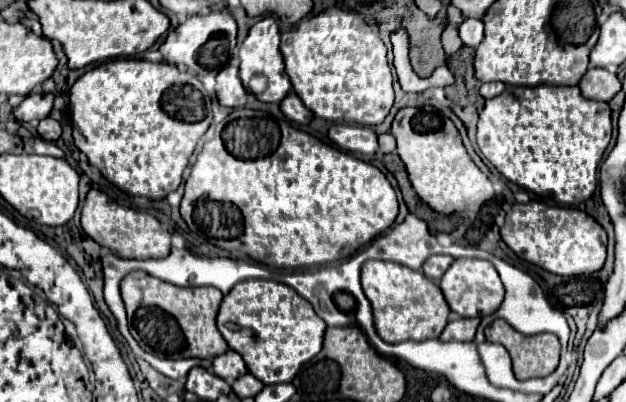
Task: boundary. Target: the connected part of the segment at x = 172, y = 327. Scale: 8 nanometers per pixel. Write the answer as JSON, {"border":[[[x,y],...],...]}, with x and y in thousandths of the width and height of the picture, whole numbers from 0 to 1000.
{"border":[[[217,674],[195,694],[192,719],[201,754],[208,828],[230,873],[262,893],[339,893],[364,873],[364,853],[345,823],[345,784],[358,739],[345,714],[291,719],[246,694],[230,674]]]}

